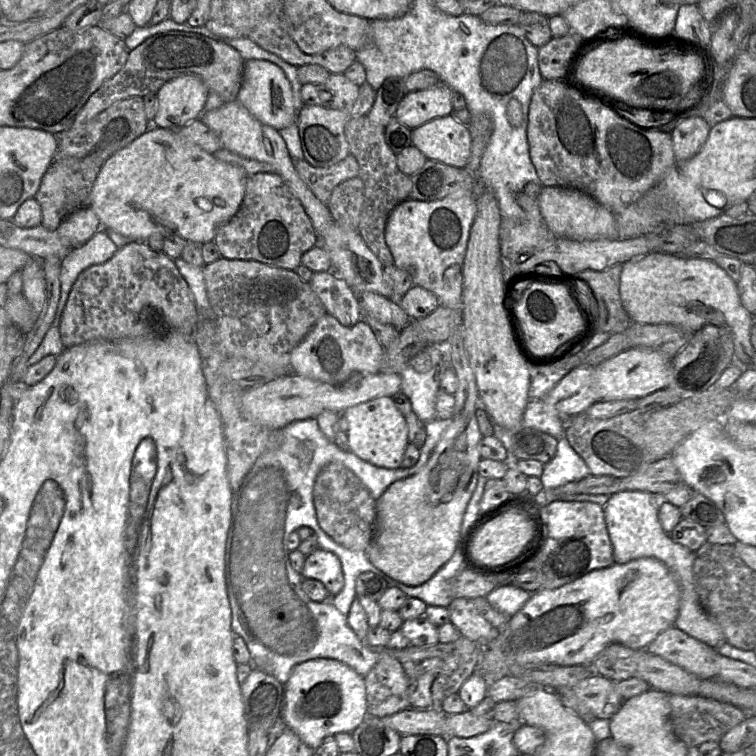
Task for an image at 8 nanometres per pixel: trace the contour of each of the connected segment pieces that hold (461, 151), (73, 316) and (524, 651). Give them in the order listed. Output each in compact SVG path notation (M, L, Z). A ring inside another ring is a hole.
M451 115L433 119L413 129L412 144L427 159L457 168L464 168L471 156L469 128Z
M130 242L106 262L92 265L79 274L62 313L60 336L65 348L93 341L162 337L170 332L182 333L194 341L199 319L193 294L174 260L163 252L154 251L146 242Z
M643 557L634 559L627 563L614 563L608 567L593 570L586 575L567 583L556 589L541 589L535 593L526 604L517 613L512 615L505 625L505 629L499 636L488 644L481 644L480 646L480 660L476 665L475 672L481 673L488 683L496 681L508 675L508 669L513 664L526 665L559 665L559 666L573 666L573 665L591 665L593 659L610 644L621 644L632 649L646 649L662 631L674 626L675 620L679 613L680 606L680 591L674 577L668 568L659 560L651 557Z

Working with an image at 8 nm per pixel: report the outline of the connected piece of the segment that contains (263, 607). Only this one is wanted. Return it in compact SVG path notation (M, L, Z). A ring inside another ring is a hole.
M308 418L304 420L296 420L288 424L287 426L282 428L282 433L283 433L283 439L280 445L272 450L266 451L263 453L253 464L252 468L250 471L247 473L247 475L244 477L242 480L240 486L238 487L237 490L235 490L232 494L232 504L231 504L231 522L230 522L230 528L228 532L228 537L226 541L226 552L225 552L225 581L226 581L226 588L227 588L227 595L231 607L231 629L233 632L233 635L239 635L241 636L246 645L247 648L250 652L251 655L251 665L253 665L254 668L257 668L273 677L275 677L279 682L282 684L285 684L295 666L297 666L300 663L303 663L308 660L312 659L317 659L317 658L327 658L327 659L333 659L340 661L347 666L351 667L353 670L355 670L356 673L358 673L361 676L365 676L371 669L372 667L377 663L378 661L378 654L376 650L373 648L369 647L363 640L359 639L355 632L351 629L351 627L348 624L347 620L347 615L349 613L351 604L355 597L357 596L356 594L356 579L357 577L364 573L364 572L375 572L378 574L384 574L380 570L378 570L369 560L367 553L364 551L352 551L349 550L339 544L337 544L330 536L328 536L319 526L317 522L317 517L316 517L316 511L315 511L315 506L314 506L314 501L313 501L313 488L314 488L314 483L315 480L318 476L318 474L321 472L321 470L326 467L328 464L332 462L337 462L348 469L350 469L363 483L364 485L368 488L370 491L372 497L377 501L382 494L386 491L386 489L395 481L401 480L404 478L407 478L409 476L412 476L419 471L422 470L422 468L426 465L428 459L430 458L430 455L432 454L434 448L440 441L444 431L447 429L447 427L451 424L451 420L449 419L439 419L435 418L429 422L426 423L426 441L421 446L420 449L420 457L418 462L410 467L410 468L404 468L404 467L399 467L395 469L389 469L389 468L384 468L380 467L377 465L374 465L370 462L367 462L361 458L359 458L357 455L352 453L351 451L344 451L341 450L335 443L333 443L331 440L329 440L320 430L318 423L316 421L316 418ZM301 526L308 526L312 528L315 532L317 542L320 545L320 548L329 550L333 552L341 561L342 565L342 570L343 570L343 575L344 575L344 586L341 589L341 591L331 597L331 601L327 602L316 602L311 600L305 592L302 590L301 583L303 580L303 576L301 573L296 572L290 563L289 560L289 550L287 548L287 538L290 533L293 531L297 531L297 529Z

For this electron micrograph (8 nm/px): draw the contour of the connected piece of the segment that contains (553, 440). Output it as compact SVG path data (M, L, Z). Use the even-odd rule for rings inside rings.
M524 428L511 437L511 460L538 460L547 463L557 451L558 438L534 428Z

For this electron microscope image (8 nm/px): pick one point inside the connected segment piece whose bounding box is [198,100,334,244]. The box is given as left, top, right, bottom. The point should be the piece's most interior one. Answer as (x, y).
(240, 132)

